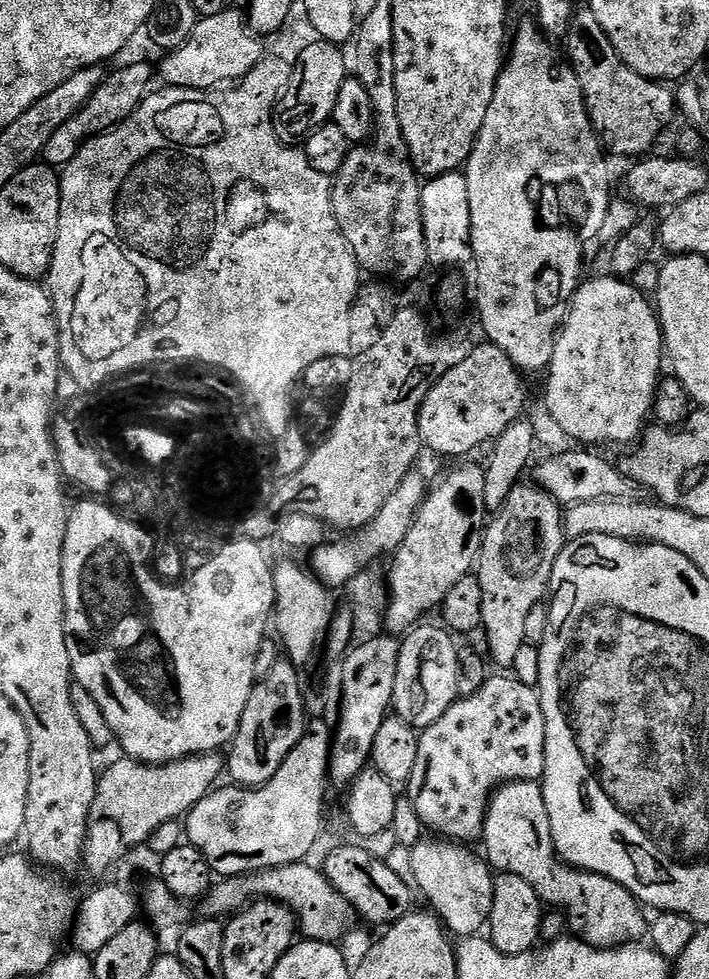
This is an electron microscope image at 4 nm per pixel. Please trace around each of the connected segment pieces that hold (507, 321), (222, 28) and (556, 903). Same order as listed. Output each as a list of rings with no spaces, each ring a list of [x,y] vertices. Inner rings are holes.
[[[529,22],[524,24],[516,32],[516,37],[511,37],[510,40],[510,51],[507,53],[504,61],[504,67],[500,70],[500,77],[496,83],[496,89],[494,90],[494,98],[490,102],[490,110],[486,110],[486,122],[482,122],[482,130],[478,134],[476,139],[476,145],[471,154],[468,155],[468,163],[463,169],[463,174],[466,178],[466,183],[469,186],[470,196],[470,230],[472,231],[472,259],[474,261],[474,269],[476,268],[476,312],[480,315],[480,324],[484,327],[487,343],[498,346],[498,350],[502,350],[502,354],[506,354],[506,358],[510,358],[510,362],[516,368],[519,368],[521,373],[529,374],[528,372],[540,372],[543,373],[545,370],[552,365],[552,359],[554,358],[554,346],[556,345],[556,338],[560,334],[560,329],[564,326],[564,319],[568,317],[568,309],[571,305],[572,298],[576,294],[577,288],[582,283],[582,275],[580,271],[584,268],[584,243],[587,240],[595,241],[599,237],[600,231],[602,230],[602,222],[606,219],[606,210],[608,204],[614,199],[614,192],[612,192],[612,184],[608,181],[608,164],[604,161],[606,157],[605,149],[602,147],[600,137],[597,136],[596,131],[592,128],[592,123],[588,117],[588,107],[584,105],[584,95],[582,94],[582,86],[578,82],[576,77],[576,71],[572,69],[571,63],[563,55],[560,56],[556,53],[556,48],[551,39],[545,36],[540,31],[540,25],[535,22]]]
[[[239,7],[227,8],[222,14],[213,16],[200,16],[196,22],[196,29],[189,40],[176,48],[173,52],[167,53],[163,57],[160,68],[158,64],[158,76],[164,79],[163,83],[169,88],[198,88],[201,90],[216,90],[221,86],[231,85],[233,82],[243,80],[244,75],[249,72],[254,65],[259,64],[266,55],[266,49],[259,35],[253,32],[245,13]]]
[[[519,780],[513,784],[502,784],[492,793],[492,798],[488,801],[488,813],[484,819],[483,844],[483,855],[497,873],[518,874],[518,878],[530,882],[530,886],[534,886],[541,901],[548,906],[553,904],[551,906],[553,909],[563,913],[567,927],[586,943],[592,944],[595,948],[618,948],[622,944],[635,944],[647,937],[650,927],[649,917],[647,915],[644,917],[645,909],[640,901],[630,894],[630,890],[605,876],[573,868],[571,864],[564,863],[556,853],[544,789],[539,783]]]

